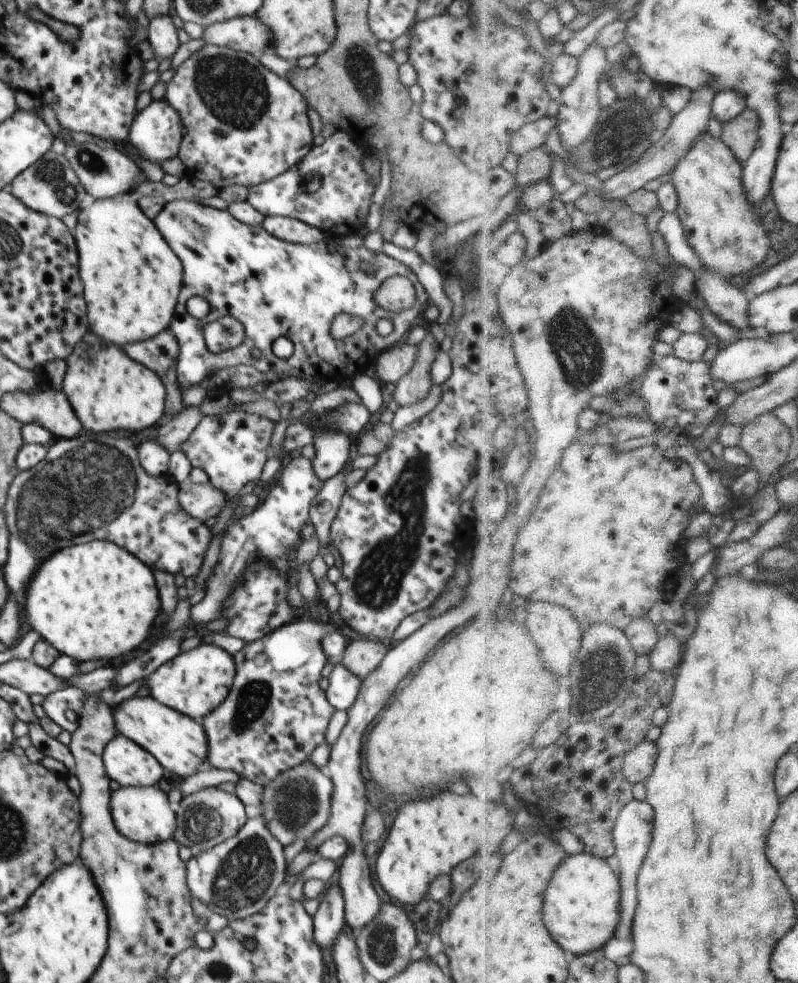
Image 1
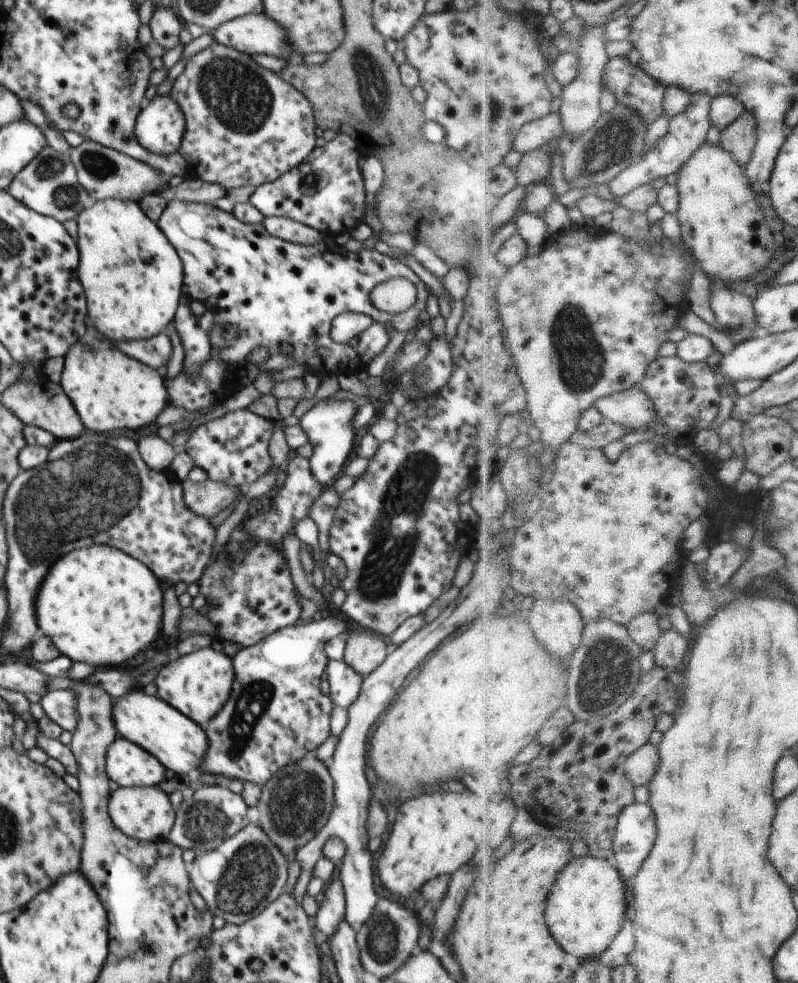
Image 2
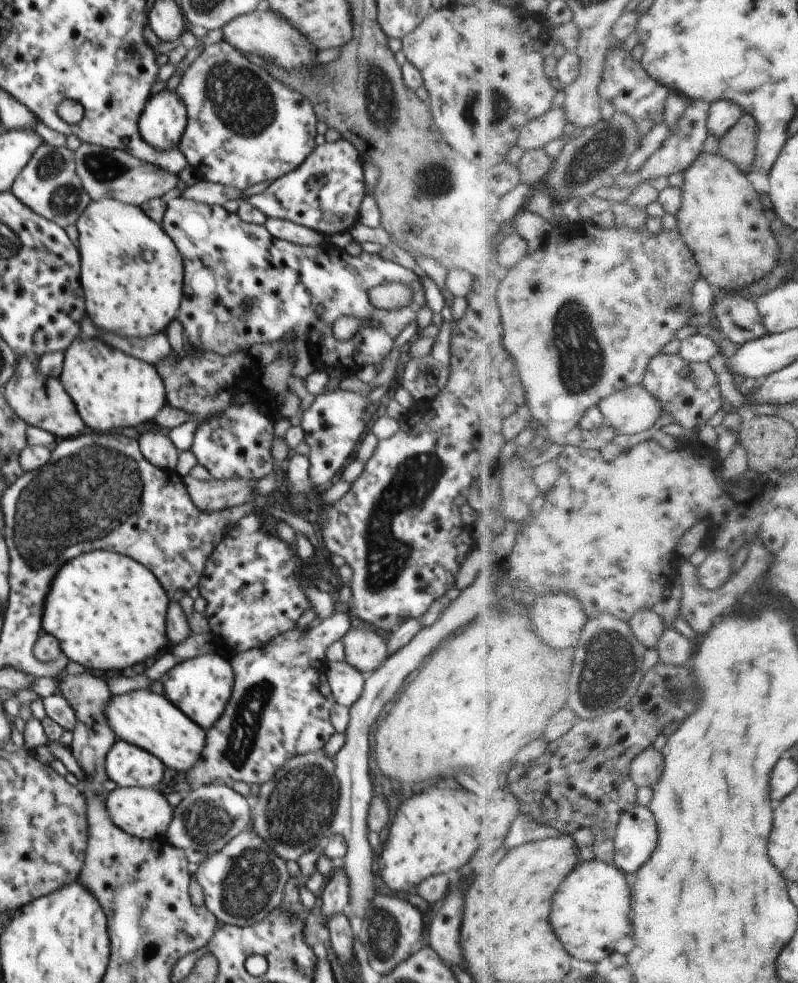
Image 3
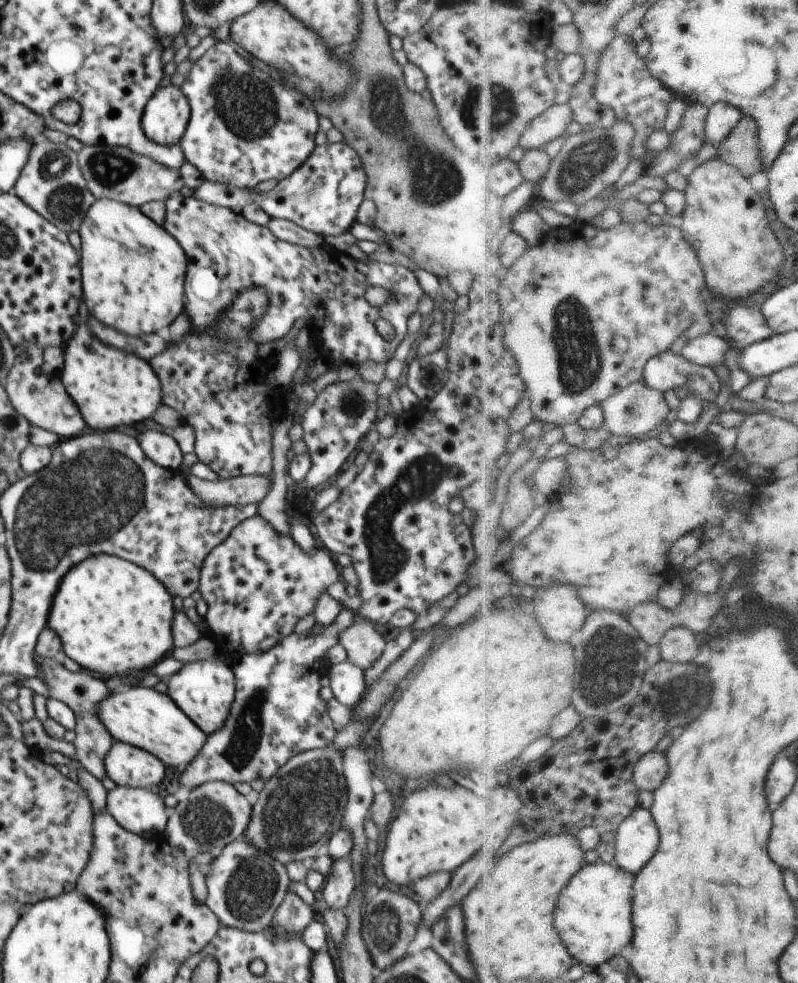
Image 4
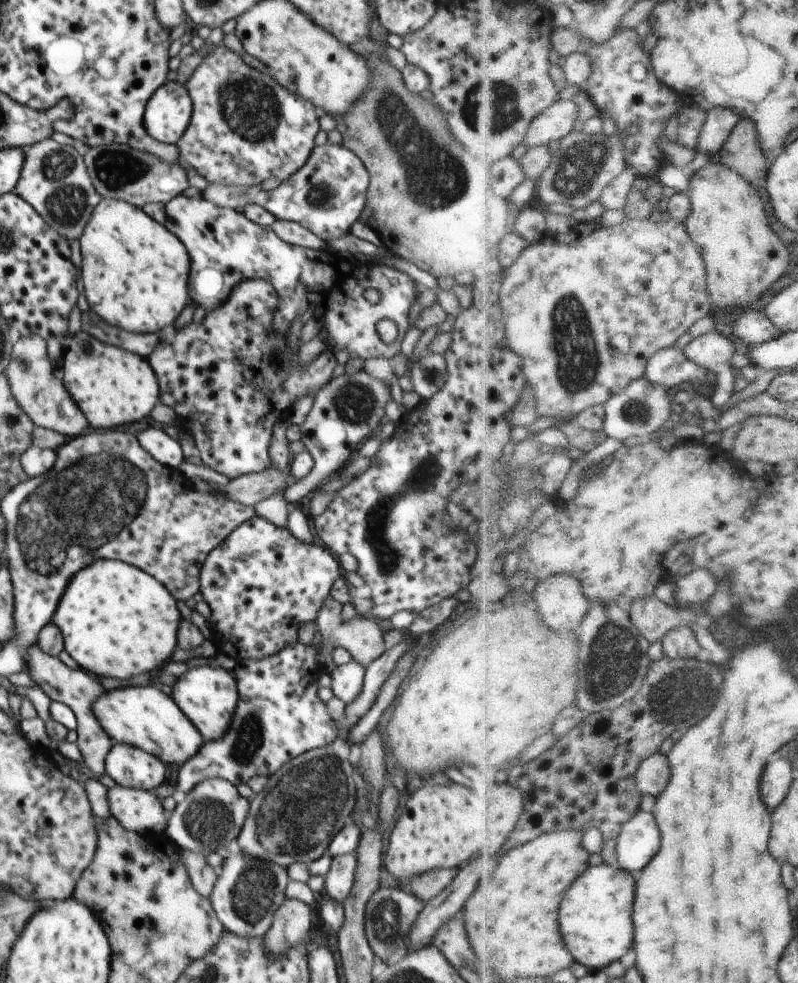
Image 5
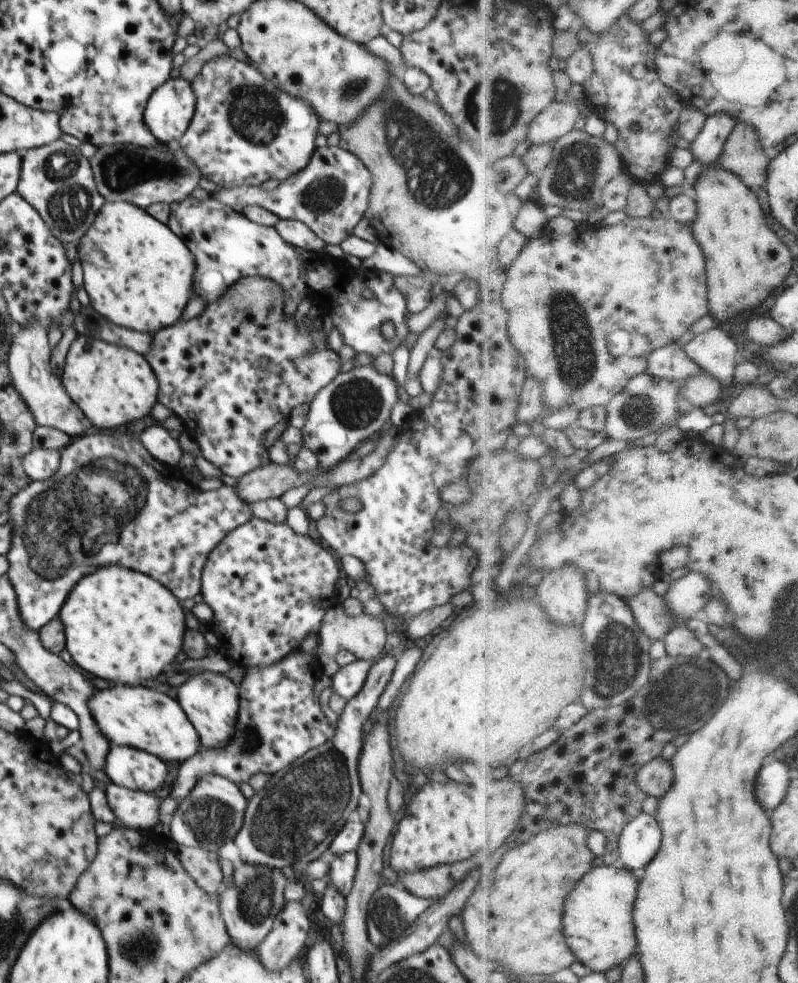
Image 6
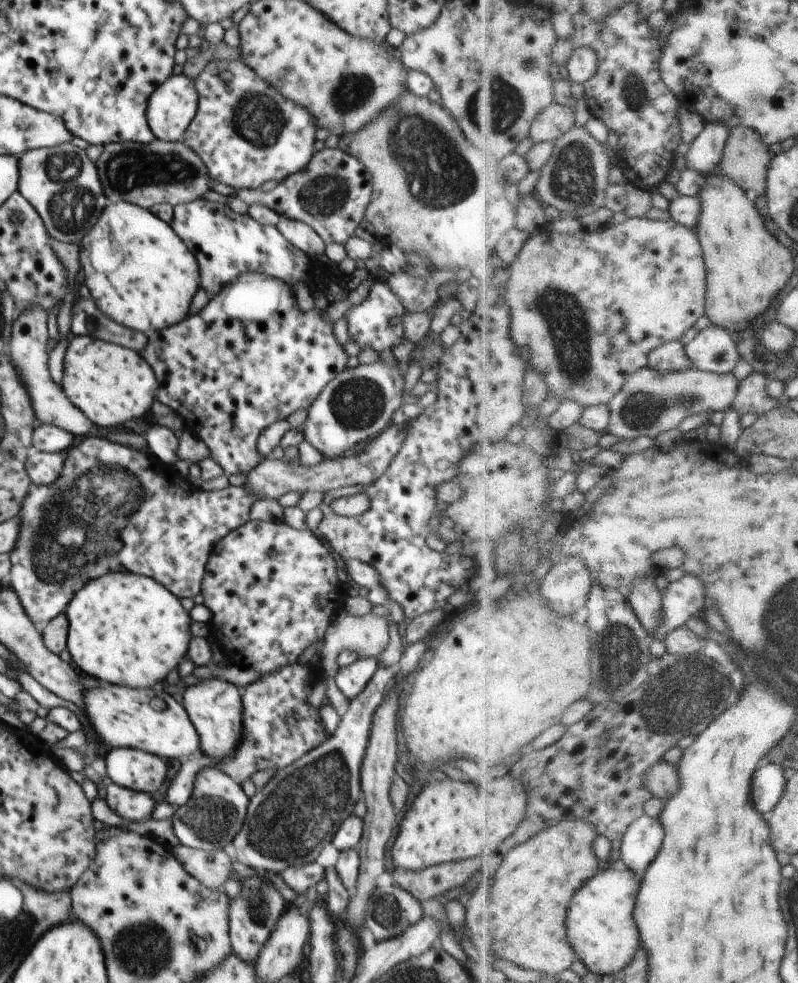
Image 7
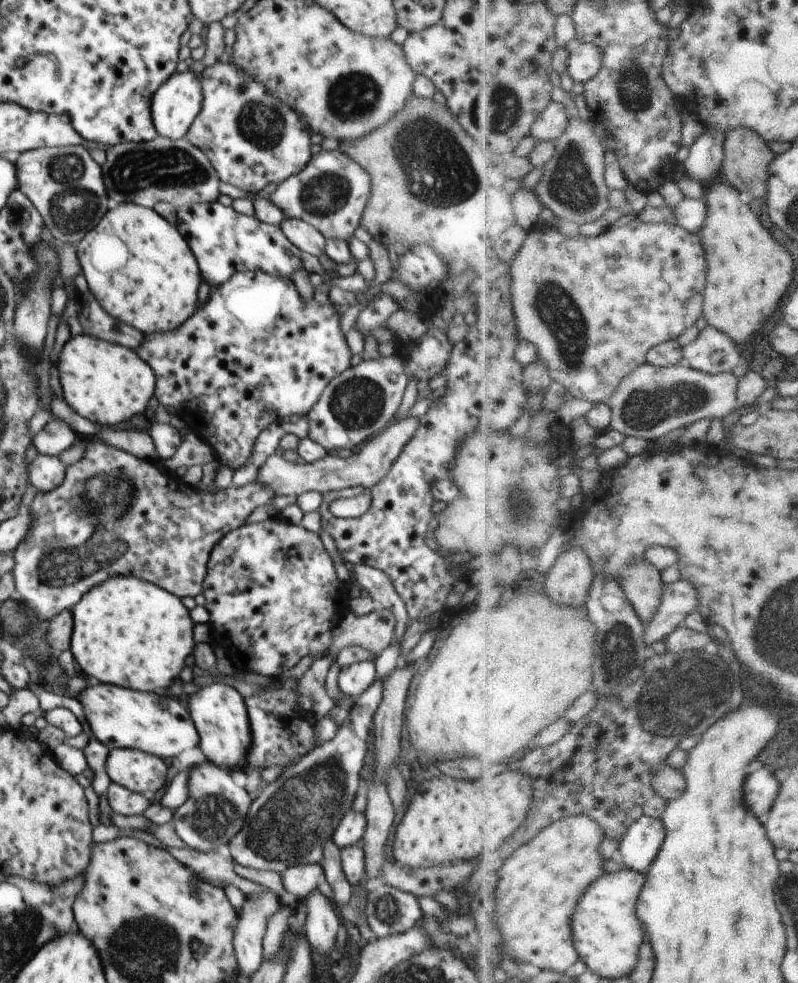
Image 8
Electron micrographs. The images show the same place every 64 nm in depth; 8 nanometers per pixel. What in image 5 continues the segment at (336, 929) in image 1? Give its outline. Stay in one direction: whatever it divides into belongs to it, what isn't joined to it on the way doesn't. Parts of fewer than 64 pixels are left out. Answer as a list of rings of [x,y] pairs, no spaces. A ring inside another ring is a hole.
[[[356,853],[333,857],[330,869],[324,877],[324,896],[343,904],[354,886],[356,865]]]

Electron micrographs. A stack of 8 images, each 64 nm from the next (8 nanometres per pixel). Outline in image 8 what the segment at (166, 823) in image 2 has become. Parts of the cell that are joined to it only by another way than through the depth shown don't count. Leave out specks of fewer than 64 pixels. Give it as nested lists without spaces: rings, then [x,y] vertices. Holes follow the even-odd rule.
[[[111,783],[108,786],[108,803],[112,813],[117,813],[123,817],[141,816],[151,806],[149,799],[142,793],[136,793]]]

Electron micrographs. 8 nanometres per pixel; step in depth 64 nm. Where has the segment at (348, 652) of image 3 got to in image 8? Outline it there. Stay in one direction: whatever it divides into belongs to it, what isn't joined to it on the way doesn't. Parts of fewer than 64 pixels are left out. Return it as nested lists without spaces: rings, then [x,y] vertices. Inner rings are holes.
[[[377,608],[366,615],[350,612],[343,617],[331,631],[331,646],[326,654],[335,652],[338,655],[338,651],[356,646],[376,657],[391,644],[395,635],[395,617],[391,610]]]

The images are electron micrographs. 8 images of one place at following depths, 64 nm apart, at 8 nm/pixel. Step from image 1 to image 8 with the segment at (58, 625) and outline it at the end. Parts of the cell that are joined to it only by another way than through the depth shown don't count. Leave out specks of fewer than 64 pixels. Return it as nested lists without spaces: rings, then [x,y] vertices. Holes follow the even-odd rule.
[[[117,575],[95,585],[72,608],[73,632],[70,651],[80,670],[98,679],[134,691],[168,693],[169,685],[185,667],[185,660],[193,652],[193,627],[181,599],[157,585],[134,576]]]

